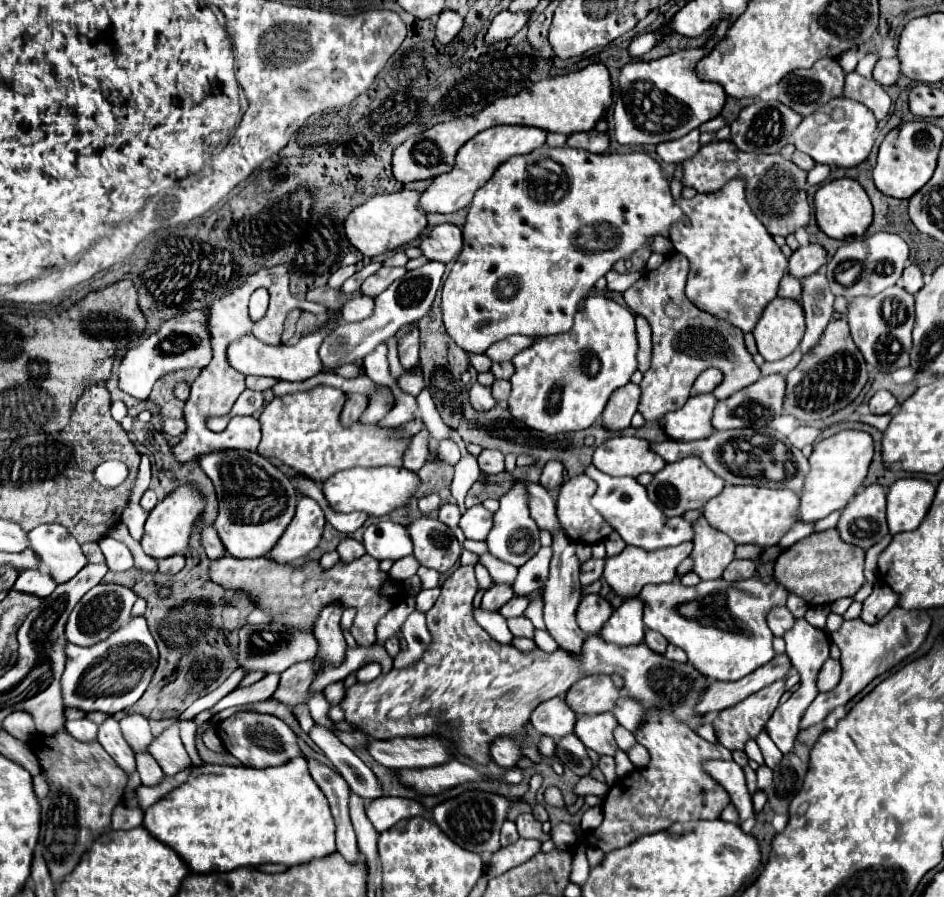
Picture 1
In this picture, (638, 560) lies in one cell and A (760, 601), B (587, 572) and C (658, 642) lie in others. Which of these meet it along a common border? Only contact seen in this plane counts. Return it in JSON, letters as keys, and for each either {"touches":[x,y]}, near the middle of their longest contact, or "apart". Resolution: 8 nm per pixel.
{"A":{"touches":[655,583]},"B":{"touches":[603,568]},"C":"apart"}

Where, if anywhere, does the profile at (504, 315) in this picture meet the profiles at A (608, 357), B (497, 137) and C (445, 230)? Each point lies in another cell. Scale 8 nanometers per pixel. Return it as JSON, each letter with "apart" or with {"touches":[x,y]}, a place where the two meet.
{"A":{"touches":[569,327]},"B":{"touches":[498,167]},"C":{"touches":[462,244]}}

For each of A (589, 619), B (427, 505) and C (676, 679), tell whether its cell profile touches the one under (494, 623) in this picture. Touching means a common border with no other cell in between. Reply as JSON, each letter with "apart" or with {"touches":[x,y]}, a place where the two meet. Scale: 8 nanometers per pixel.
{"A":"apart","B":"apart","C":{"touches":[486,631]}}

